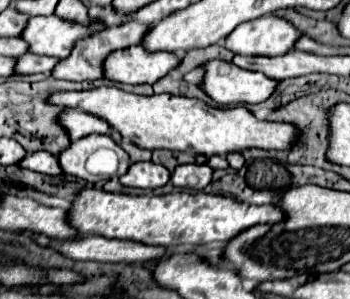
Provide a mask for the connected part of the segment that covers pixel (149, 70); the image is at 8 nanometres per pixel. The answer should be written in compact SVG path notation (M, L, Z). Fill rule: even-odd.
M140 45L120 49L106 57L106 79L120 83L156 83L160 77L170 73L180 63L174 53L156 51L150 53Z

